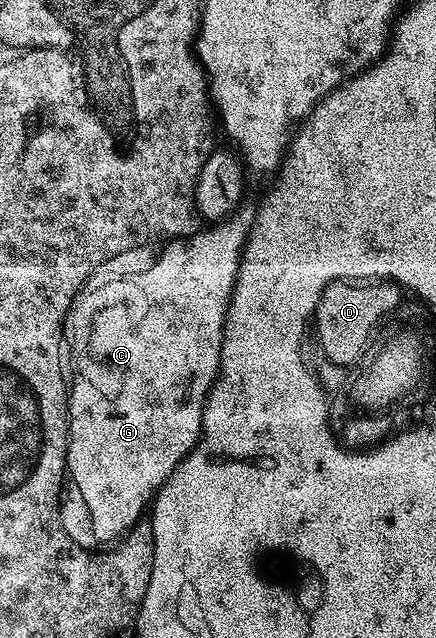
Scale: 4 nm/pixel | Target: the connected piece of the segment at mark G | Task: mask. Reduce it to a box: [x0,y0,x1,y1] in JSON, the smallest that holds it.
[63,203,255,542]

